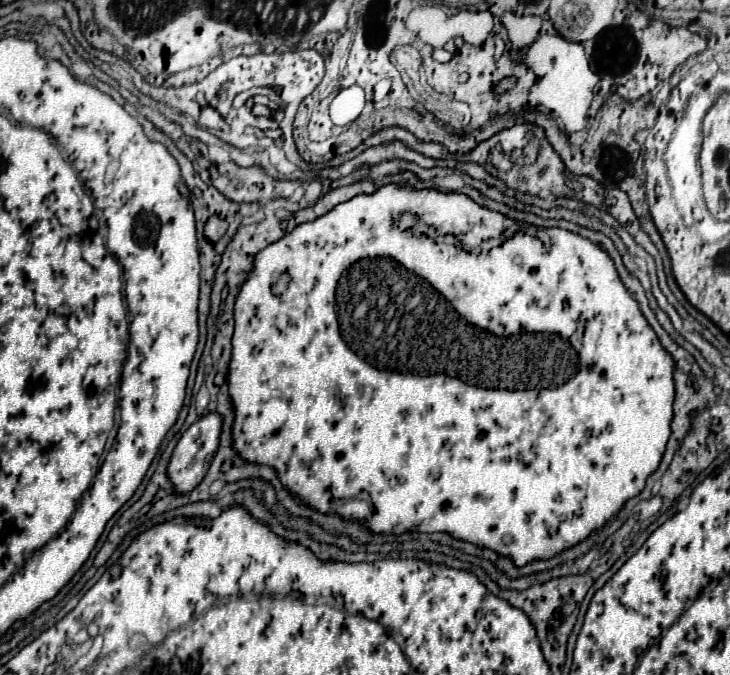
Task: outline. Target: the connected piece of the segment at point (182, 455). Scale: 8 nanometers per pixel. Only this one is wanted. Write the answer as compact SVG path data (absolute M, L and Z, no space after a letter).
M218 413L204 415L202 419L198 419L184 431L184 435L180 437L180 441L170 457L170 463L168 463L168 479L174 485L174 491L178 495L190 493L200 485L200 481L204 479L204 475L212 463L212 457L216 453L218 437L220 437L220 415Z

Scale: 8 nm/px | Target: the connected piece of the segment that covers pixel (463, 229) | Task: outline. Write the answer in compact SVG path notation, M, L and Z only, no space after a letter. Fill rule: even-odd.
M386 183L382 187L378 187L374 193L360 193L344 203L338 203L334 209L330 209L328 213L324 213L322 217L314 219L314 221L306 221L296 225L290 233L286 233L282 239L278 239L276 243L270 243L266 249L258 251L254 257L254 267L248 273L246 281L240 287L240 293L236 297L236 305L234 305L234 337L232 337L232 359L230 359L230 367L228 367L228 393L232 399L232 409L234 409L234 423L232 423L232 449L246 461L246 463L256 463L256 465L266 465L272 467L278 473L280 483L284 485L286 491L290 491L302 505L308 505L312 509L316 509L318 513L334 513L340 519L346 521L362 521L372 533L384 533L384 535L402 535L406 531L418 531L418 533L448 533L454 539L462 539L468 543L474 543L478 547L486 547L496 551L498 555L510 557L514 561L516 567L524 567L530 561L536 559L552 559L556 555L560 555L562 551L576 547L578 543L586 541L592 531L600 531L612 517L618 515L618 511L622 509L622 505L636 497L642 489L644 483L648 479L648 475L652 475L664 455L666 443L670 439L670 423L672 423L672 415L674 415L674 359L672 355L662 347L658 335L654 333L654 329L648 325L646 317L642 315L638 301L634 299L634 295L624 287L624 283L618 277L618 271L614 267L612 257L596 243L592 243L586 237L580 237L572 231L566 231L562 227L548 227L544 229L544 243L526 233L524 229L528 229L526 225L518 223L516 219L510 219L498 211L492 211L488 207L478 205L474 199L470 199L468 195L456 195L456 203L450 205L450 229L448 233L454 233L454 229L458 229L456 239L460 241L460 233L462 233L462 243L456 245L446 245L446 243L438 243L436 239L424 235L418 231L418 227L410 227L406 231L400 231L396 227L396 217L404 211L412 211L416 215L426 217L426 207L432 205L432 201L452 201L452 197L448 197L448 193L440 193L436 189L412 189L408 185L396 185L396 183Z

